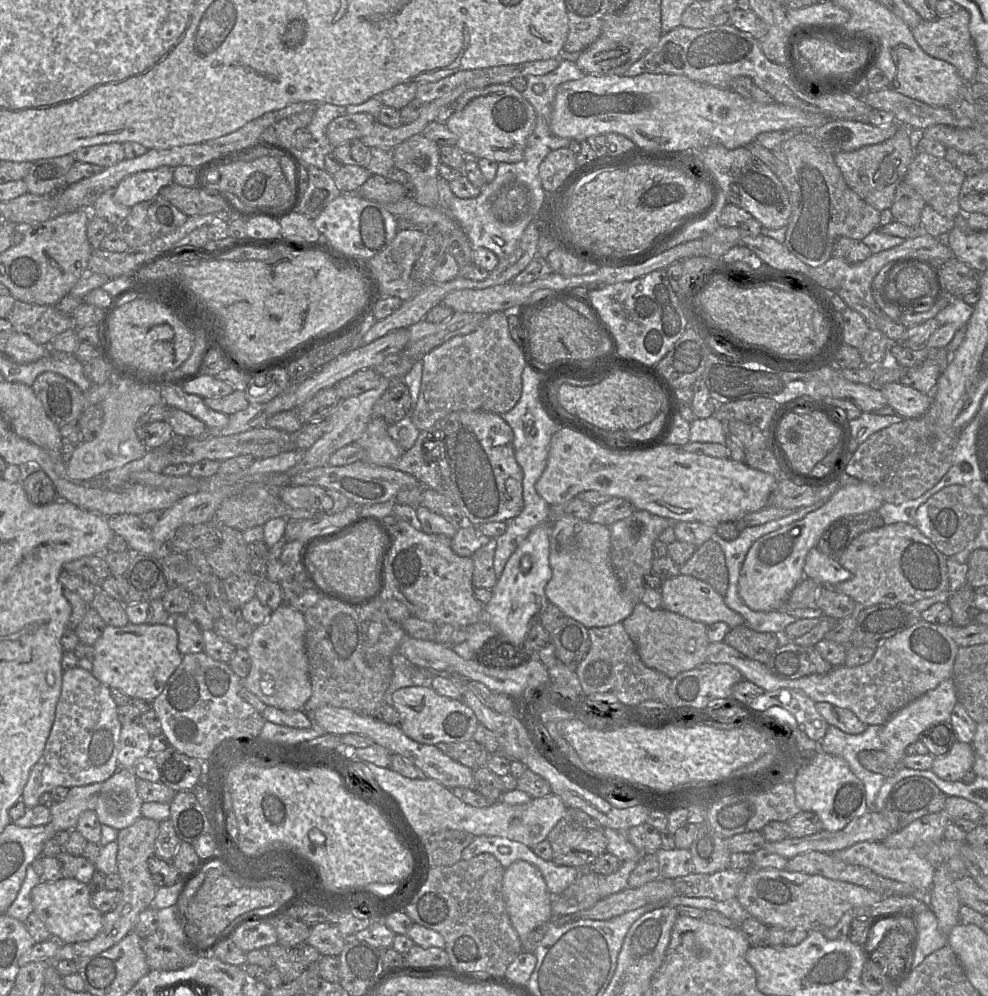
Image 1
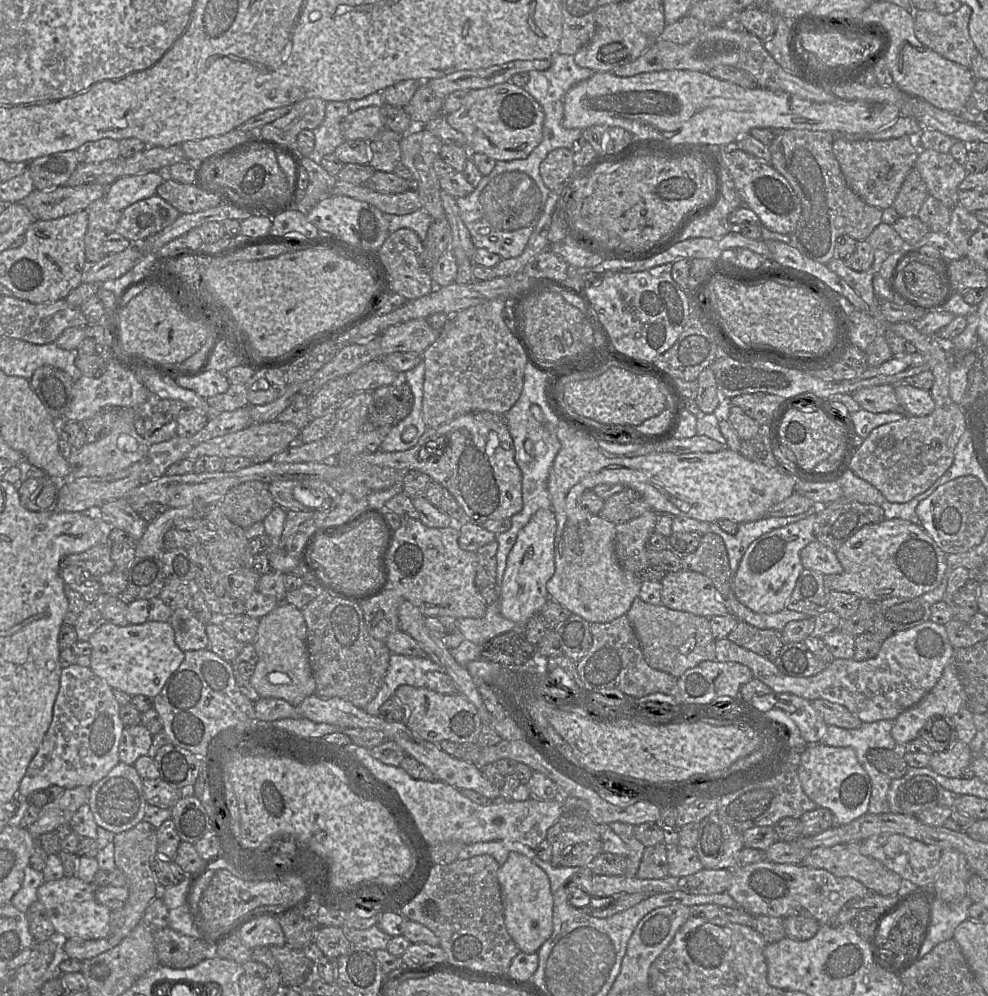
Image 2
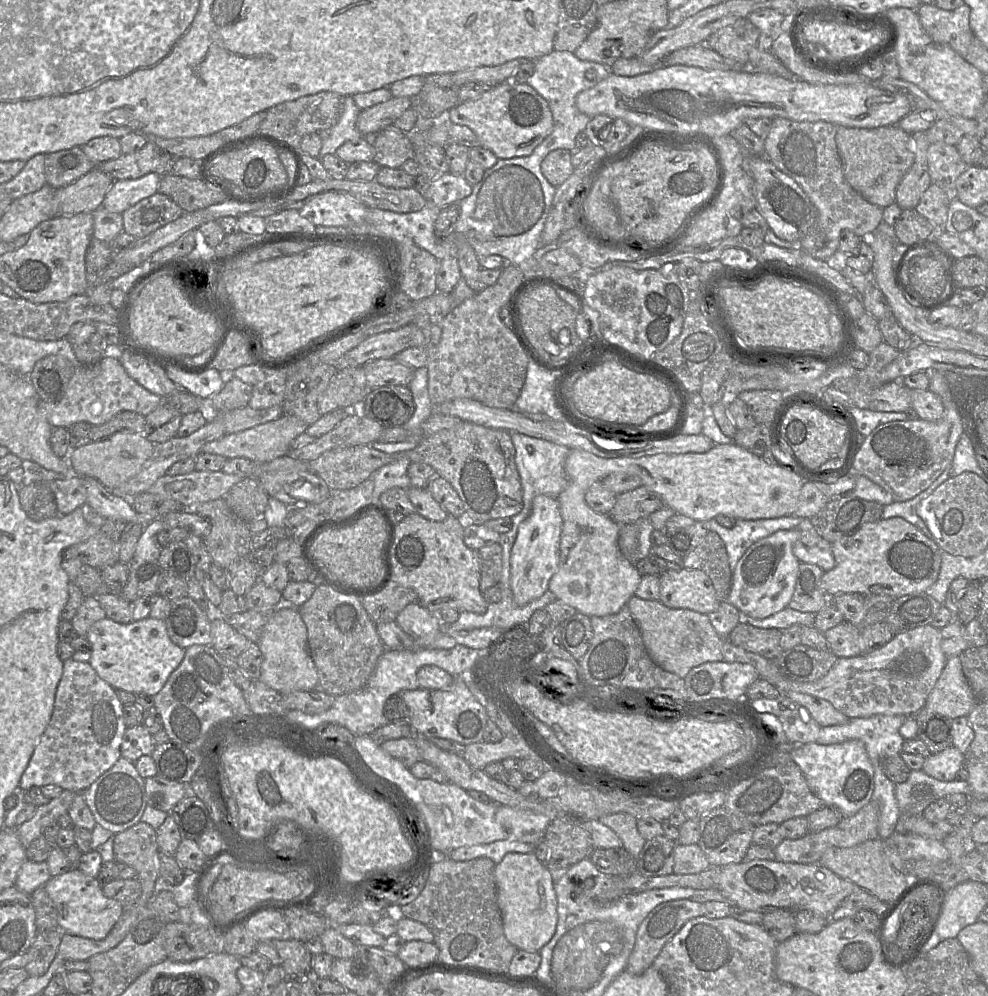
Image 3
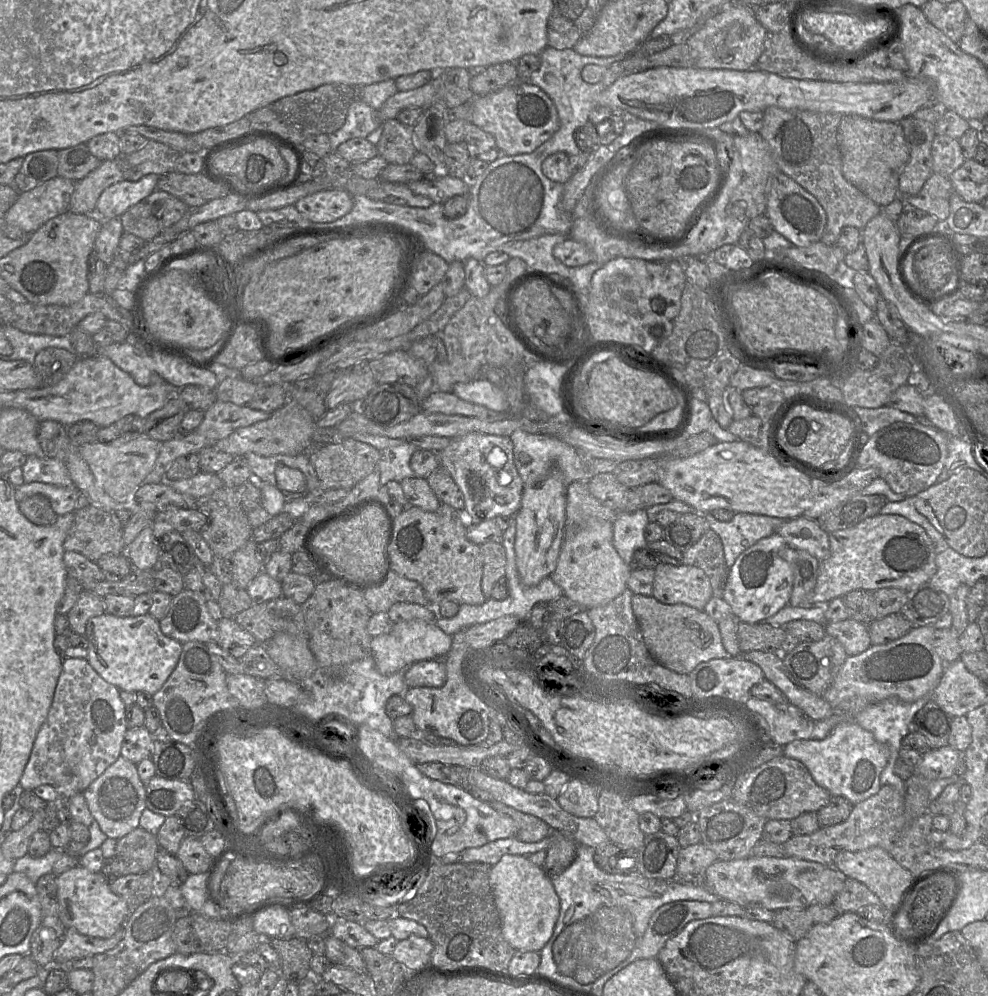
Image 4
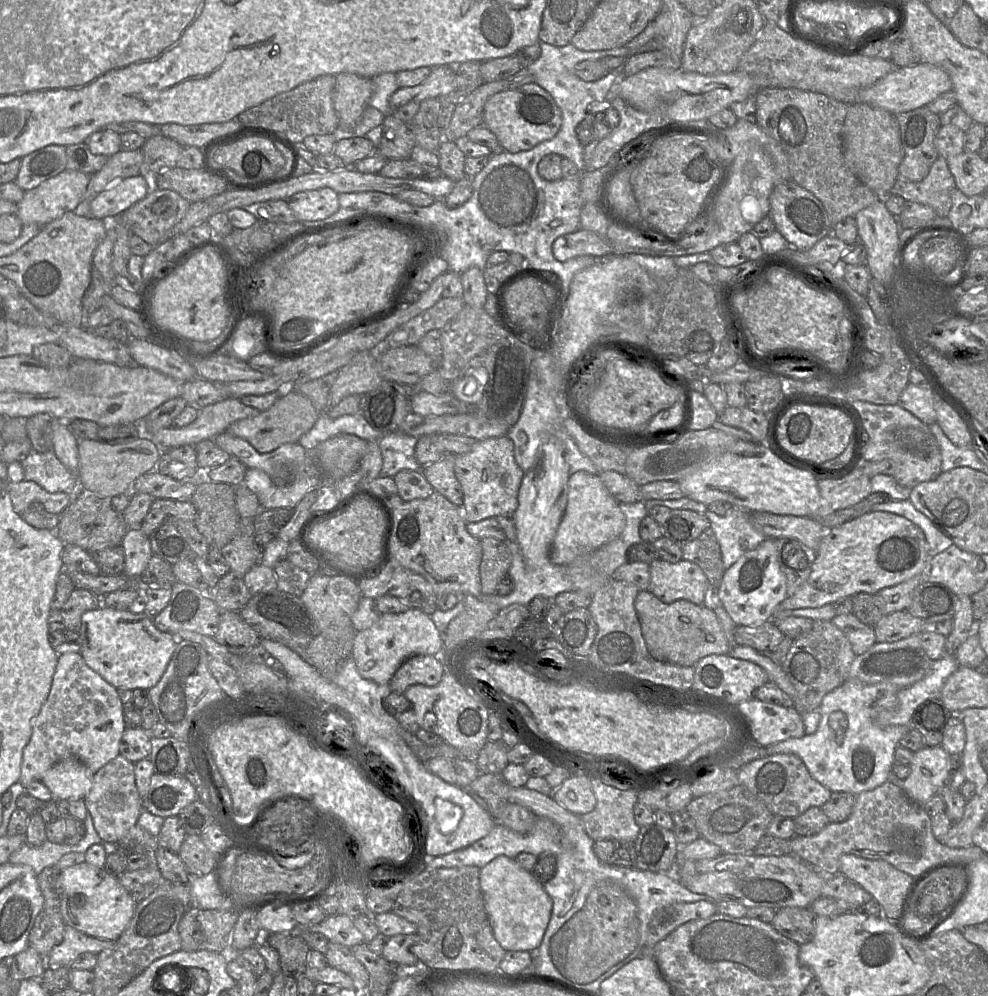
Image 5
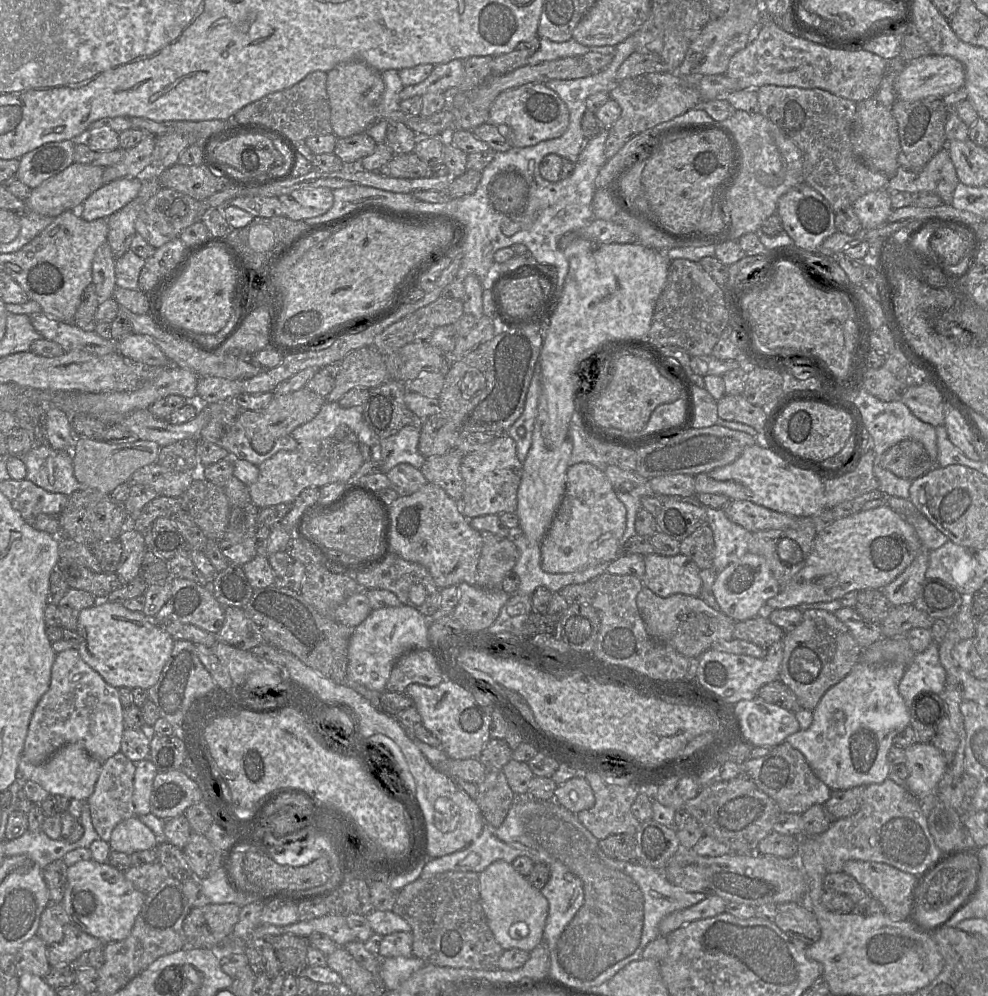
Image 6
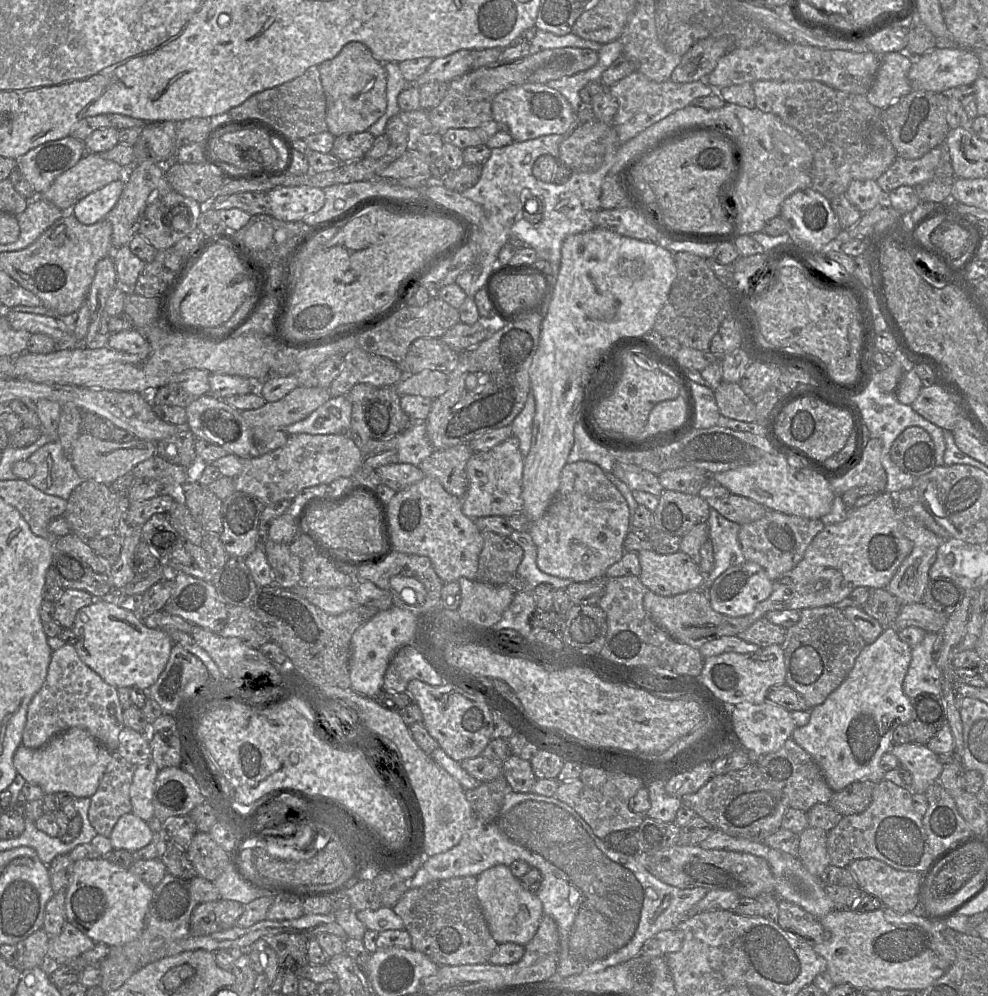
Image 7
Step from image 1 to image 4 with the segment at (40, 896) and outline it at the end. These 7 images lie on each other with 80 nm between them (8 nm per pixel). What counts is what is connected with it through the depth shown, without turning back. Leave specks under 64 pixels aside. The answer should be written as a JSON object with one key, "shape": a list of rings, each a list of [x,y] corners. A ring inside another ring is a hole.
{"shape":[[[78,865],[56,877],[59,919],[65,928],[75,928],[79,933],[108,939],[123,926],[131,910],[118,895],[110,889],[110,882],[102,873],[93,873]]]}

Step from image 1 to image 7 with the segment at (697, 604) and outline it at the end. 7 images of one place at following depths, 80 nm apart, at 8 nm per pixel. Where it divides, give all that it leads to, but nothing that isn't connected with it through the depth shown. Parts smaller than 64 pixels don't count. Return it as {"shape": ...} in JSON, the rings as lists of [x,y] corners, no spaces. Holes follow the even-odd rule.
{"shape":[[[654,550],[637,553],[641,583],[660,596],[674,596],[702,589],[704,579],[699,566],[681,550],[660,554]]]}

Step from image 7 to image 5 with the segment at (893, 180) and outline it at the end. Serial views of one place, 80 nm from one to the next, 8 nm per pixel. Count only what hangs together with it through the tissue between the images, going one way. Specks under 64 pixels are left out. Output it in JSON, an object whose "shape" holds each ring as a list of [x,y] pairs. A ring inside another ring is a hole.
{"shape":[[[938,156],[928,175],[921,181],[912,182],[898,174],[890,194],[901,196],[906,201],[927,205],[937,216],[945,218],[952,207],[952,193],[955,188],[955,179],[947,159]]]}

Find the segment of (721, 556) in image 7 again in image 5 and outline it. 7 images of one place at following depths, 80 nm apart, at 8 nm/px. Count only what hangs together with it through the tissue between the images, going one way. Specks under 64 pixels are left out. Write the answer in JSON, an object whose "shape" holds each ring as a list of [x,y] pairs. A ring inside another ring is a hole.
{"shape":[[[731,507],[724,516],[708,508],[705,515],[719,542],[725,569],[732,566],[743,554],[757,548],[767,537],[750,522],[752,511]]]}

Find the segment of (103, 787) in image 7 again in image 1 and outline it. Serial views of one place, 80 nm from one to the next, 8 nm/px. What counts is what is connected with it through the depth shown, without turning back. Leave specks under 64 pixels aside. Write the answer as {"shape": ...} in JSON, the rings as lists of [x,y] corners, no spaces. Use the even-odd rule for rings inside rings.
{"shape":[[[119,768],[102,783],[94,809],[102,825],[120,831],[142,817],[144,802],[137,791],[137,780],[132,769]]]}

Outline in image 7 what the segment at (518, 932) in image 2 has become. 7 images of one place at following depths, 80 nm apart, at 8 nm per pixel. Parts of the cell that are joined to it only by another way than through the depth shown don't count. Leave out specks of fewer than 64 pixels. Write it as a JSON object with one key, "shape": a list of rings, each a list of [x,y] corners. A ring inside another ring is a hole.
{"shape":[[[499,864],[479,874],[476,895],[490,933],[498,944],[513,942],[525,946],[533,938],[544,916],[543,905],[536,893],[521,886],[509,866]]]}

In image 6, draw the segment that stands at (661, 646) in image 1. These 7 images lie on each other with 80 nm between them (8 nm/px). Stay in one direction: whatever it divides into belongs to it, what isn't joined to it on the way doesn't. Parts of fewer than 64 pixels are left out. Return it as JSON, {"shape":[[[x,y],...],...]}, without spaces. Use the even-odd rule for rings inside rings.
{"shape":[[[643,587],[636,597],[636,604],[648,634],[686,657],[699,658],[714,643],[734,639],[736,622],[721,611],[714,610],[700,596],[674,594],[661,598]]]}

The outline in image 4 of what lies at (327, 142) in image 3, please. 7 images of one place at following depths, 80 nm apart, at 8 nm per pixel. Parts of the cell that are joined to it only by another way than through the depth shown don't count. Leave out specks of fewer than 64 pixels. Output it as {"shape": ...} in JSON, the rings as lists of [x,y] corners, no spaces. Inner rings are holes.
{"shape":[[[354,99],[349,108],[343,126],[337,131],[328,134],[331,151],[335,152],[337,147],[352,138],[366,138],[372,131],[382,125],[378,118],[377,110],[370,107],[362,100]]]}

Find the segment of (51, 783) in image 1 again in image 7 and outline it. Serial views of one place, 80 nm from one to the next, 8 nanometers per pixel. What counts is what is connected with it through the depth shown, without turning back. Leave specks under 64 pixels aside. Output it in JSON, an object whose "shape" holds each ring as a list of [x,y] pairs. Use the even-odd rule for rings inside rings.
{"shape":[[[65,644],[52,652],[46,679],[40,690],[29,703],[22,744],[29,748],[40,748],[56,735],[71,728],[79,727],[87,730],[109,751],[117,751],[119,734],[125,727],[123,722],[123,710],[117,689],[107,684],[95,671],[88,667],[79,658],[74,646]]]}

